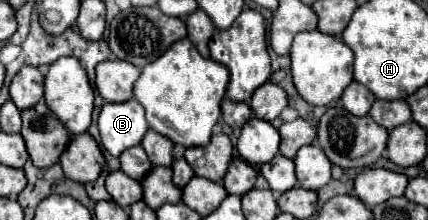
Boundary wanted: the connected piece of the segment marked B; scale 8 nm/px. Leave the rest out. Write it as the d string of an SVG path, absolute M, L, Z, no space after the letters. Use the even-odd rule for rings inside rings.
M132 98L122 104L104 104L98 118L98 128L104 148L112 156L120 156L126 148L140 144L150 126L142 104Z

